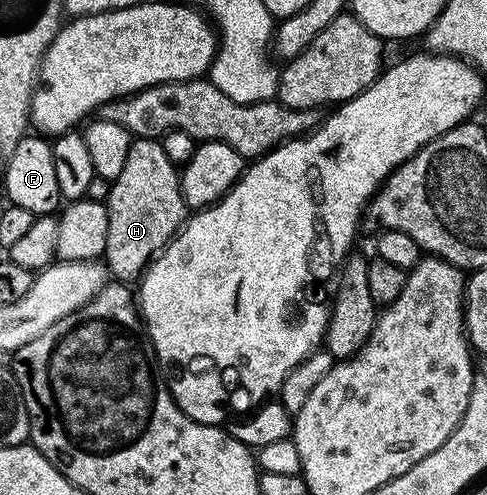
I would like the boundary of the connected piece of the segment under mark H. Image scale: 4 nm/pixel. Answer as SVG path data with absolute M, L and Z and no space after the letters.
M152 137L131 140L128 163L124 163L124 171L120 171L120 175L111 184L110 195L105 202L108 211L108 243L104 261L111 278L122 283L130 283L141 278L146 272L147 265L165 249L188 217L186 200L182 198L179 170L174 162L168 159L161 140Z

